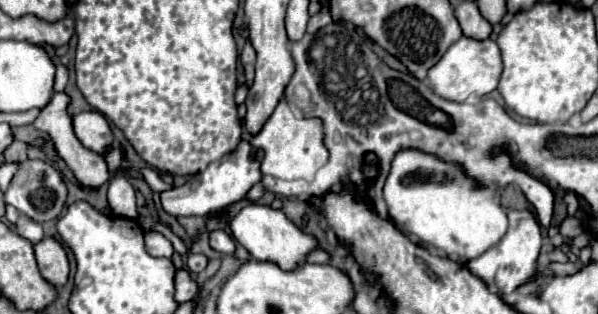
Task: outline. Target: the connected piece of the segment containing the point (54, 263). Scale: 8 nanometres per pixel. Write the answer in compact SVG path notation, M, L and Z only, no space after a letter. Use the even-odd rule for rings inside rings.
M42 238L34 246L38 268L42 276L54 286L64 286L68 280L68 258L62 244L56 238Z

